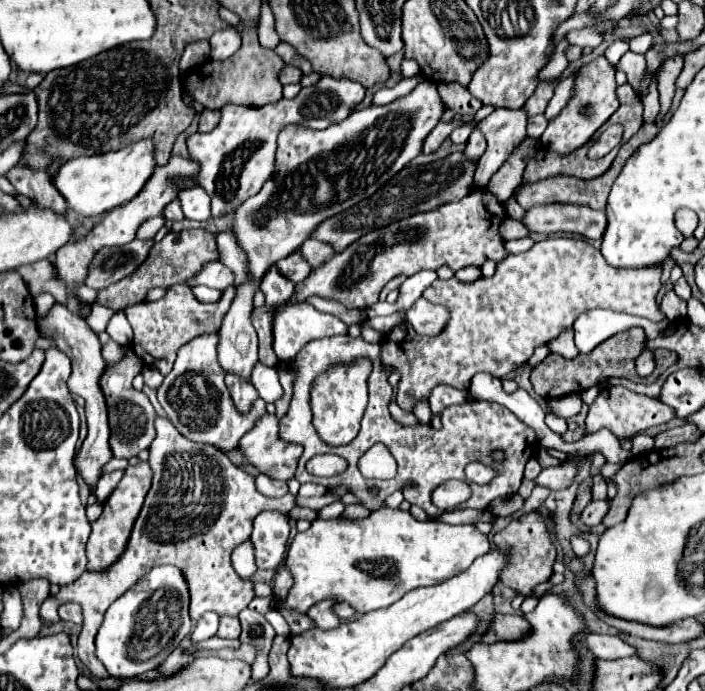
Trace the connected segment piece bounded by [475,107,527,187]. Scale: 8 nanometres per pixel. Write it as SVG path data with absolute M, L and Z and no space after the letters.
M509 107L495 109L487 119L475 123L475 129L483 131L483 135L487 139L487 151L481 155L479 167L475 169L475 187L485 187L489 183L491 175L503 165L507 155L513 151L513 147L517 147L525 139L525 135L527 135L525 125L527 125L527 111L523 111L523 107L519 107L519 111L511 111Z

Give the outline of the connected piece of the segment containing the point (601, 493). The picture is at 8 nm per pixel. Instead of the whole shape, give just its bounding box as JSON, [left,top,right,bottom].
[591,473,607,501]

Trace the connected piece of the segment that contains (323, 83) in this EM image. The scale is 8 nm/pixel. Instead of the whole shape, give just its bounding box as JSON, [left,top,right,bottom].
[187,75,365,217]

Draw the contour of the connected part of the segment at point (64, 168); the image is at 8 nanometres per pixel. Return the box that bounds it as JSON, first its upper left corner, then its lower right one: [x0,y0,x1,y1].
[51,139,155,217]

